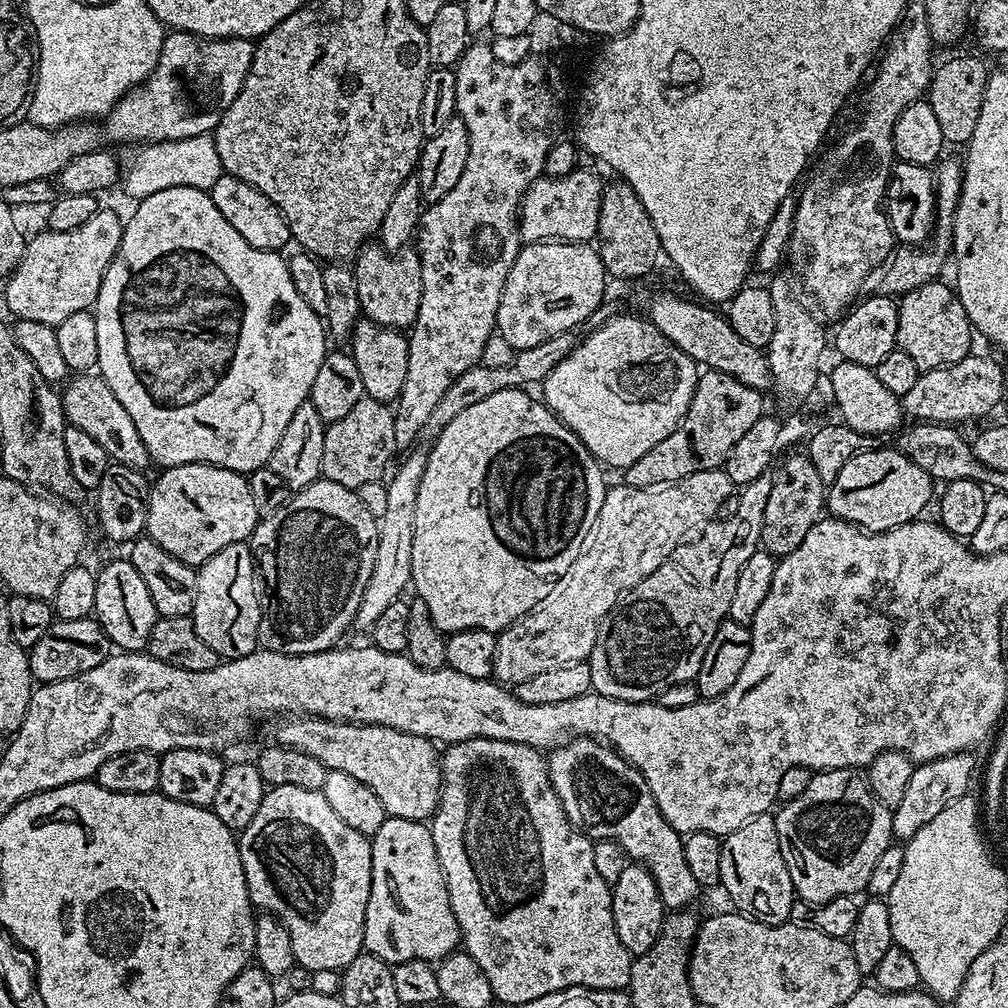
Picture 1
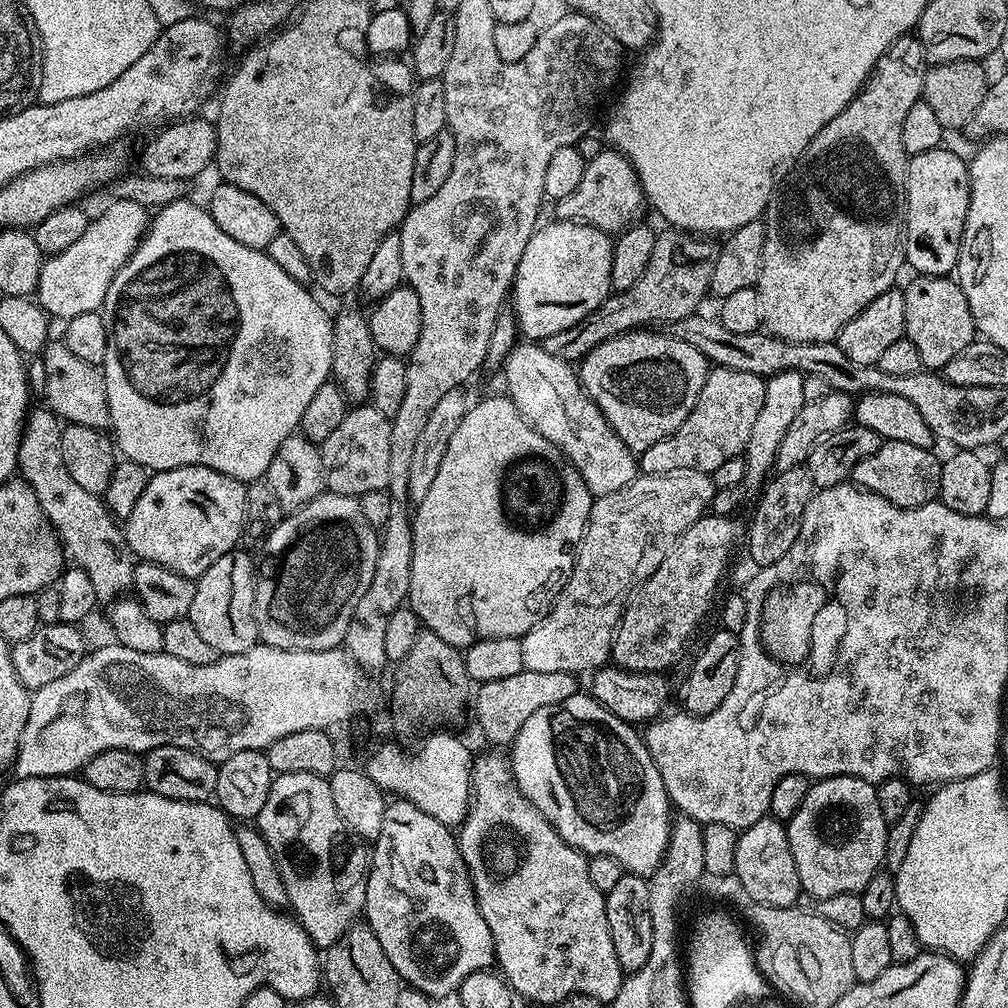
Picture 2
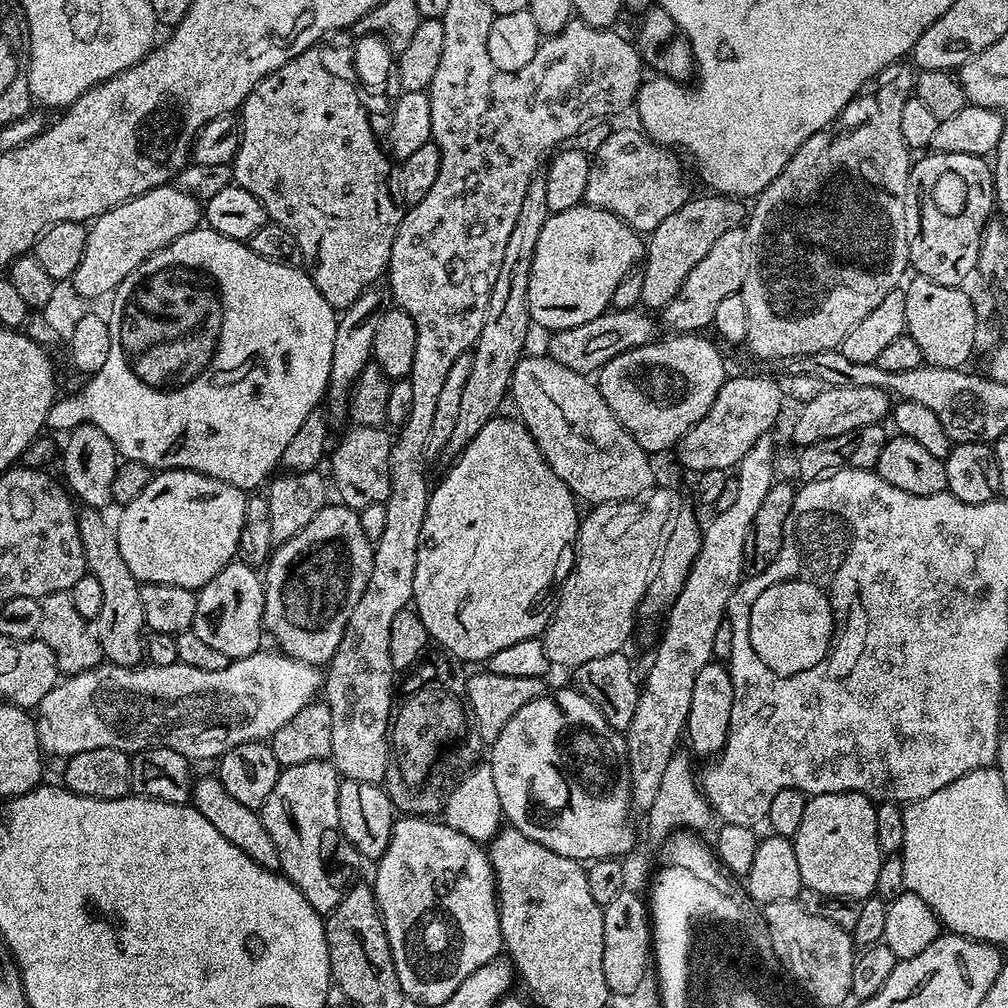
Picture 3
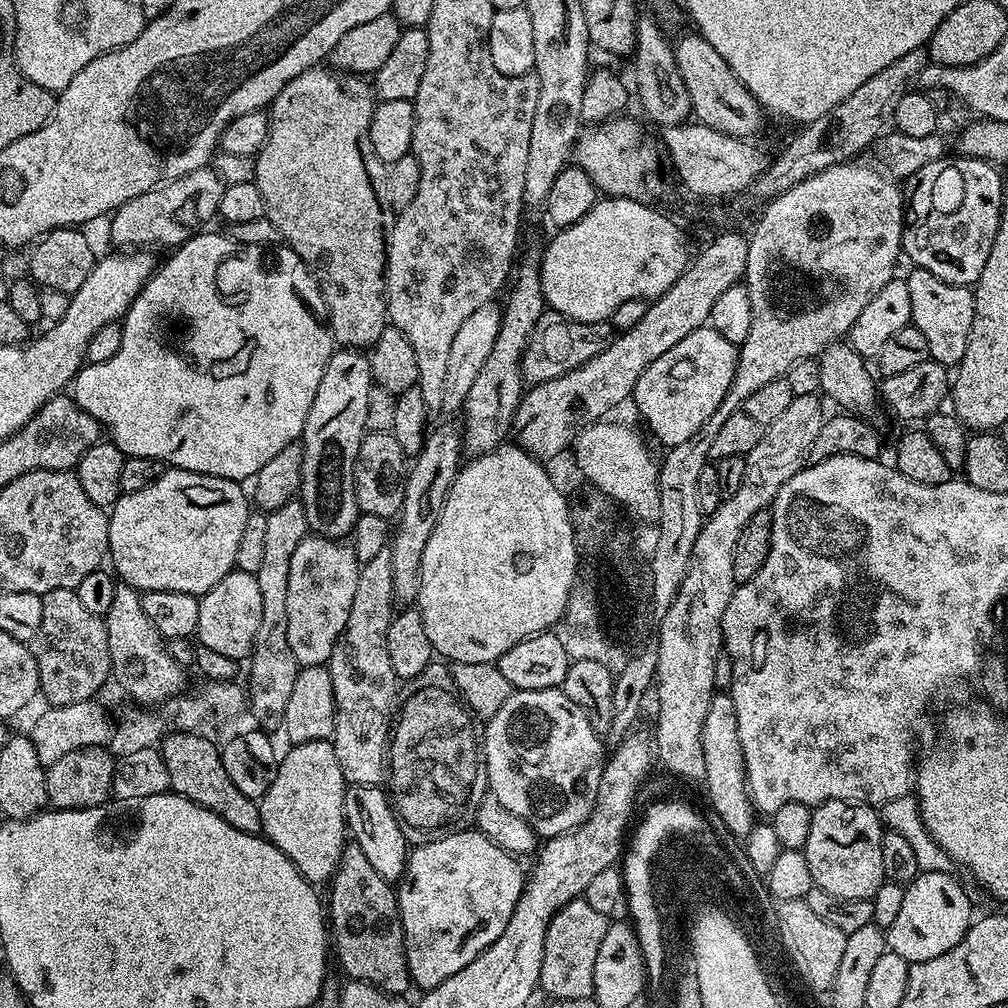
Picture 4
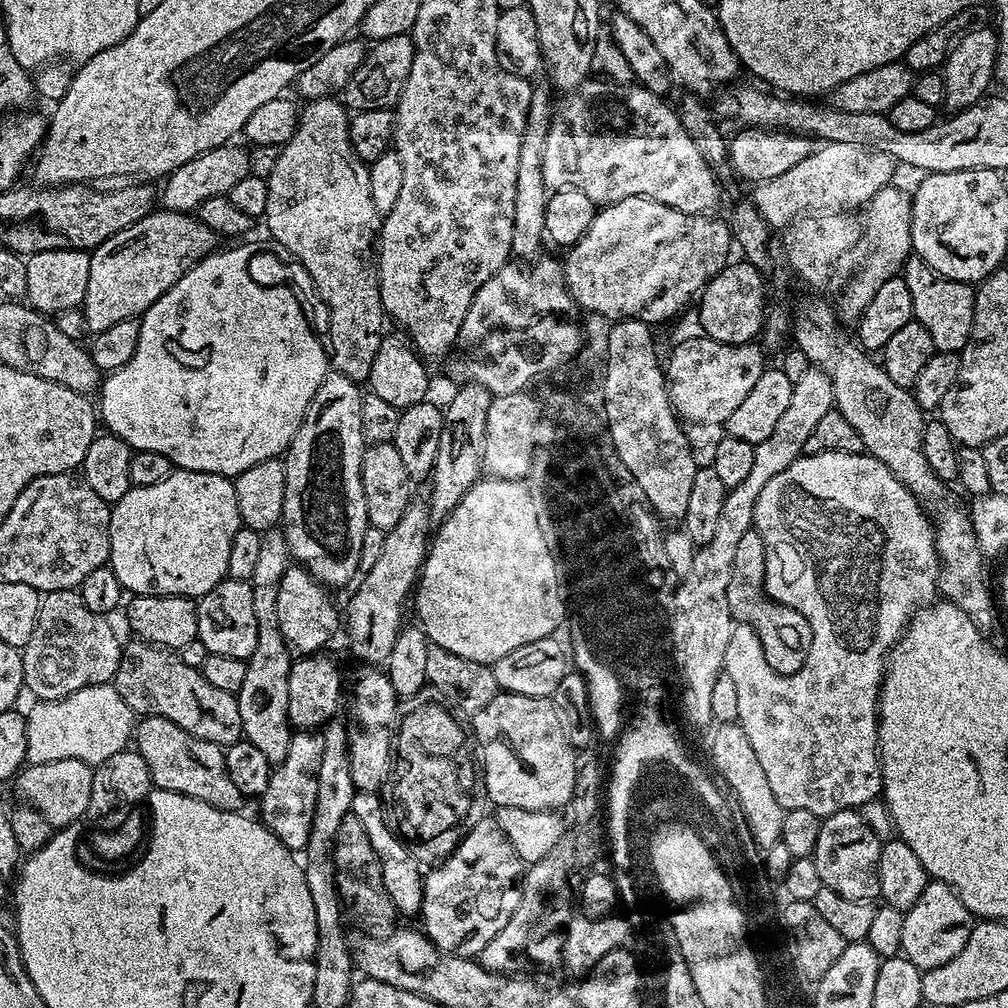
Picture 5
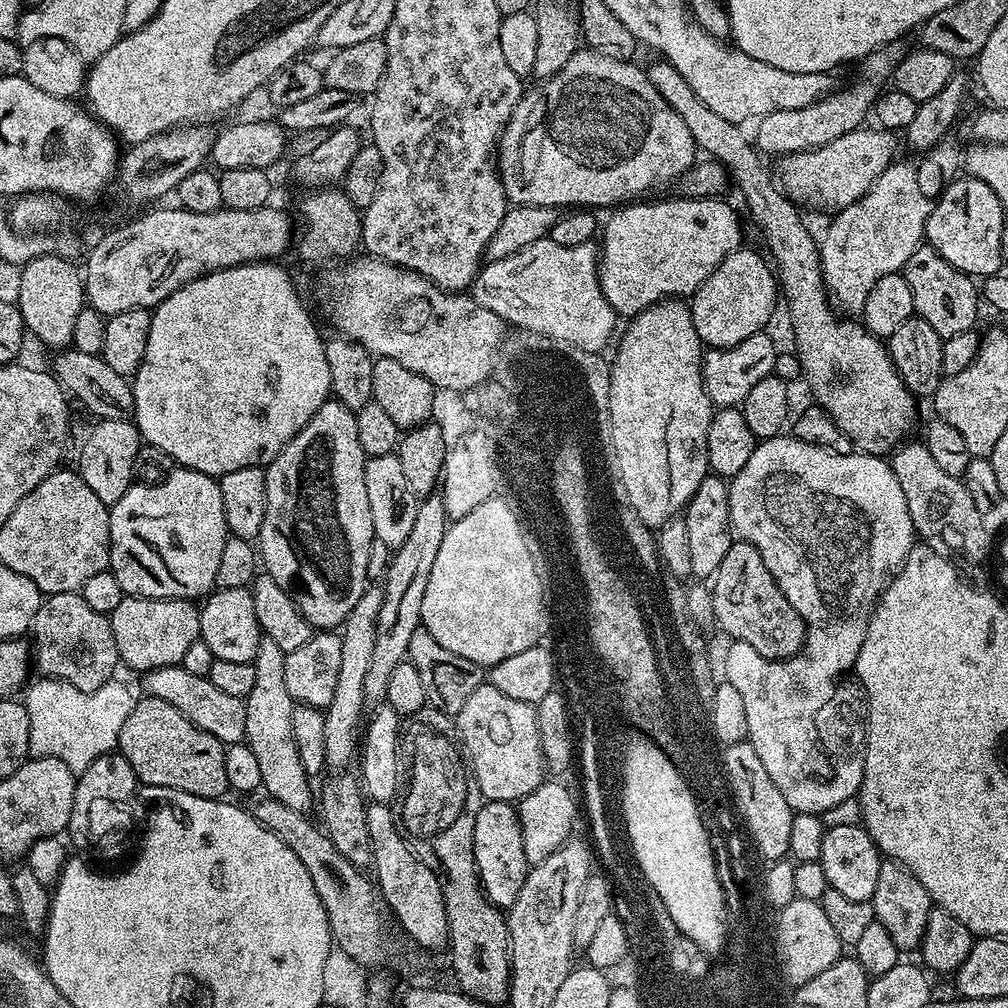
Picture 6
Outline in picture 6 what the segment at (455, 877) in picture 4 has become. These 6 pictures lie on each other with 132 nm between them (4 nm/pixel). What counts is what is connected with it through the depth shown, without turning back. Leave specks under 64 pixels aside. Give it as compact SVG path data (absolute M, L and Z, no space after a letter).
M489 800L481 803L474 822L474 858L488 899L501 910L511 908L514 898L518 898L518 890L522 890L522 882L530 865L522 846L520 817L509 801Z

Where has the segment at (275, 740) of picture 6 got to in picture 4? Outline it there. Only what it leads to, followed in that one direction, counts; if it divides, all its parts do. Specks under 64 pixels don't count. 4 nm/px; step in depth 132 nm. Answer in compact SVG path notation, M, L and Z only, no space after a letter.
M299 499L286 502L286 506L278 506L266 515L262 566L258 566L255 573L262 594L262 623L258 625L258 638L246 668L246 704L250 712L252 708L252 716L256 720L279 721L286 710L286 702L290 702L290 690L294 690L298 665L286 638L286 589L290 583L290 561L294 559L294 550L298 550L298 542L305 540L309 534L306 510Z

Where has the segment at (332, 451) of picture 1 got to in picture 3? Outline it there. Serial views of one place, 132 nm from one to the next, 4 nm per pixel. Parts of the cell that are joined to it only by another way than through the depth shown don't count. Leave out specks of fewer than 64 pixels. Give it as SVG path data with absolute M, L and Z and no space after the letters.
M352 426L349 432L335 444L330 452L330 460L332 456L332 480L334 492L338 495L339 503L345 504L348 508L357 510L366 506L374 506L375 504L383 504L390 494L390 450L392 449L393 437L384 433L383 427L371 428L370 426Z

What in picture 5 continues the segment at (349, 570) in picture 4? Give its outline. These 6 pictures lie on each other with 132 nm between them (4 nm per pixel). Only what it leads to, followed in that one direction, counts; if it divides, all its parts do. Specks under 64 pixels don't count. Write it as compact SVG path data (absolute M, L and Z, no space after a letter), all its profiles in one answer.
M290 566L286 574L282 574L282 582L278 586L278 626L293 653L311 656L329 647L328 639L342 624L341 613L340 616L336 613L336 604L331 595L333 593L304 568Z

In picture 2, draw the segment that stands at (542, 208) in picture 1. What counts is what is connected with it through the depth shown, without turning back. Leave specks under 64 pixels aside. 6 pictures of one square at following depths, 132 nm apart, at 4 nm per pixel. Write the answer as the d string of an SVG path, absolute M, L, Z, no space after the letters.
M601 150L598 158L588 161L582 182L566 198L555 201L554 213L558 220L575 220L589 224L609 234L619 234L641 219L640 211L646 208L644 191L634 166L620 152Z

